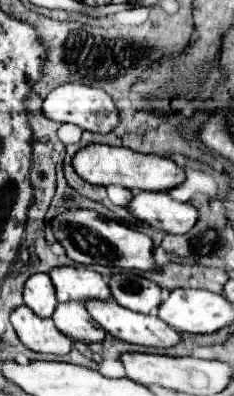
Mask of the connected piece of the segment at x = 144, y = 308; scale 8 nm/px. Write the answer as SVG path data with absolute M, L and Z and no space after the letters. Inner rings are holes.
M117 272L111 276L111 294L117 304L141 314L155 314L161 304L161 288L151 280L133 272Z

